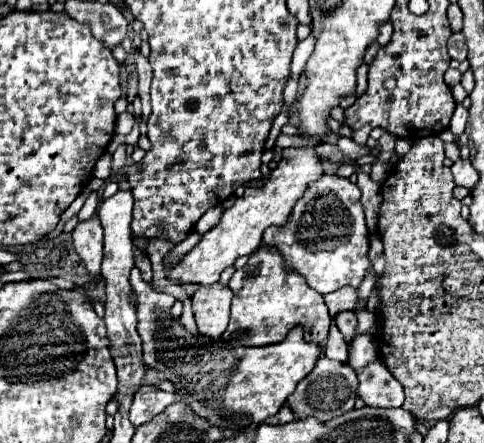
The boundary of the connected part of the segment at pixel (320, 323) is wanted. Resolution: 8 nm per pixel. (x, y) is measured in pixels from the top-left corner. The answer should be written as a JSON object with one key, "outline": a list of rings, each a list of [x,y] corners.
{"outline":[[[273,246],[255,250],[249,256],[249,262],[241,270],[235,270],[233,278],[229,280],[229,288],[233,292],[231,320],[229,320],[227,330],[221,336],[221,340],[229,346],[267,346],[267,344],[275,344],[275,342],[281,342],[287,336],[287,332],[297,324],[301,324],[305,328],[305,332],[309,334],[309,338],[313,342],[323,342],[329,334],[331,314],[329,314],[329,308],[325,304],[323,294],[309,288],[305,284],[305,278],[297,276],[297,272],[289,272],[289,268],[285,268],[285,260],[281,260],[281,252],[277,252],[277,248],[273,248]]]}

